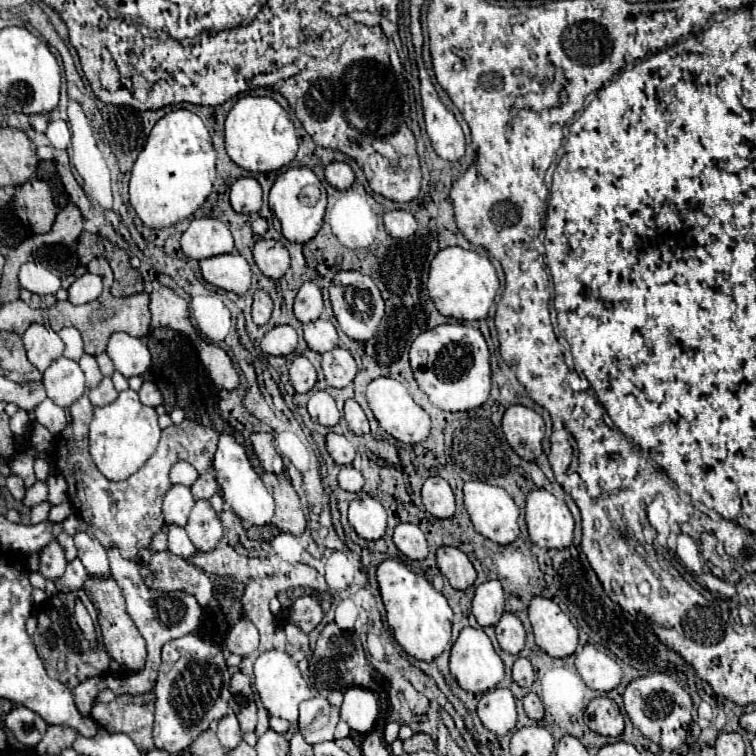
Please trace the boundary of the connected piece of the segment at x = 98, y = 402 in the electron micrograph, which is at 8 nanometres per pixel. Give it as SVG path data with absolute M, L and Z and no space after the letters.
M105 377L105 379L101 381L101 385L97 385L95 389L87 389L87 395L89 395L89 399L91 399L91 403L93 403L95 407L101 407L101 405L107 405L107 403L113 403L119 393L117 393L117 389L113 387L111 377Z

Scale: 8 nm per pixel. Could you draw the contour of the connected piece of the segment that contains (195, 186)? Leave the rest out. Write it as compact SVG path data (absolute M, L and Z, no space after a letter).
M175 109L161 117L143 151L139 153L129 181L129 199L147 227L167 227L197 211L211 193L215 171L215 149L203 121L187 111Z

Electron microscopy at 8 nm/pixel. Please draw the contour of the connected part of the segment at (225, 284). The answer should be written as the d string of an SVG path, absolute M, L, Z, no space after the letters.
M239 253L213 255L199 261L203 279L219 289L243 295L251 283L251 267Z

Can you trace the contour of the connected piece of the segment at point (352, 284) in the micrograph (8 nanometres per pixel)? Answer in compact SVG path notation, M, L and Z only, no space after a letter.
M339 271L329 287L329 295L331 295L335 319L347 337L355 341L367 341L375 335L379 321L385 315L385 303L369 275L363 275L357 271Z

